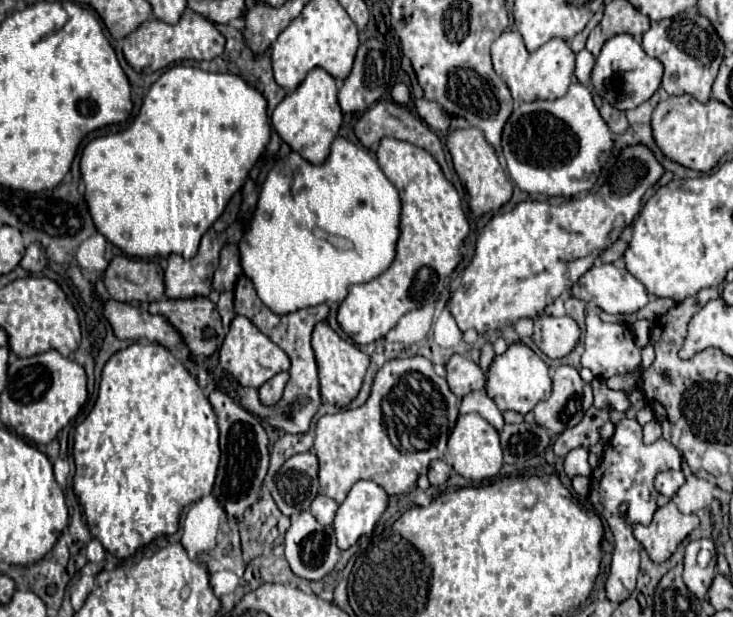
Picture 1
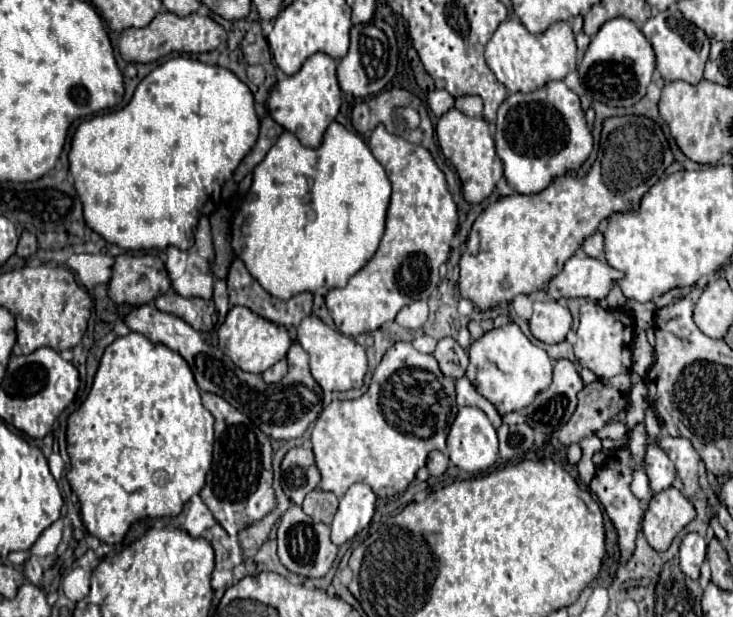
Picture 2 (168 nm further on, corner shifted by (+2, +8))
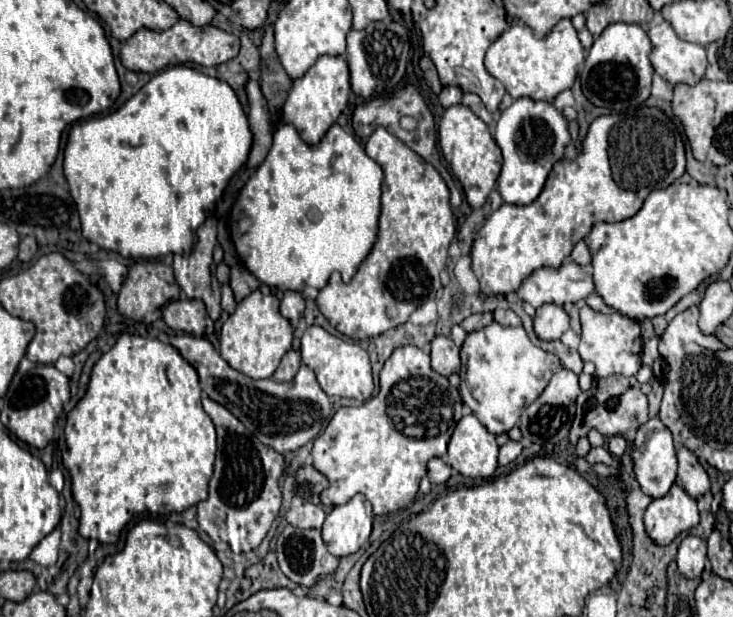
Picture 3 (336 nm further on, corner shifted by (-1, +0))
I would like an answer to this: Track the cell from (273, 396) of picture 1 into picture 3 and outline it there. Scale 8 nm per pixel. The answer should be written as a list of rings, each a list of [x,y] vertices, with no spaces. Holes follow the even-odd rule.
[[[289,351],[283,359],[281,359],[281,365],[279,365],[279,369],[273,373],[273,379],[275,381],[291,381],[293,377],[295,377],[295,373],[299,371],[299,367],[301,367],[301,357],[299,357],[299,353],[297,351]]]

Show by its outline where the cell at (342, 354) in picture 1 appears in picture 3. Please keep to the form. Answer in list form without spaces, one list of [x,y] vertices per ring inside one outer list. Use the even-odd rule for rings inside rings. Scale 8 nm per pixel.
[[[311,325],[301,337],[301,361],[315,371],[315,377],[321,389],[329,397],[355,397],[359,401],[367,401],[373,393],[373,375],[371,363],[365,349],[357,343],[347,343],[331,333],[327,333],[319,325]]]

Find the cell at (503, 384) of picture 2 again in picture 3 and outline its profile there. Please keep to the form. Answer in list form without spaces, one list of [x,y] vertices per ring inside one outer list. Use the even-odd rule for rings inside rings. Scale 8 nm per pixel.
[[[491,323],[479,331],[467,335],[463,343],[463,355],[467,355],[467,373],[465,383],[469,385],[473,397],[481,403],[481,407],[489,409],[499,423],[491,433],[507,433],[511,427],[519,423],[523,407],[533,403],[543,389],[547,387],[553,371],[561,369],[559,359],[553,353],[547,353],[533,345],[523,327],[501,327],[499,323]]]

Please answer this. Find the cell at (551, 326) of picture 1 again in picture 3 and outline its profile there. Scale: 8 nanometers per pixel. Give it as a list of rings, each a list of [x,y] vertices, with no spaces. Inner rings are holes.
[[[543,305],[533,317],[533,327],[541,341],[557,341],[569,329],[569,315],[559,305]]]

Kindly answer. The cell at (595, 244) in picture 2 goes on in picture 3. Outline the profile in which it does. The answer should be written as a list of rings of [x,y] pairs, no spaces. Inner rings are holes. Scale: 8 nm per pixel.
[[[579,241],[571,253],[571,259],[583,267],[589,267],[591,265],[591,253],[587,249],[587,243],[585,241]]]

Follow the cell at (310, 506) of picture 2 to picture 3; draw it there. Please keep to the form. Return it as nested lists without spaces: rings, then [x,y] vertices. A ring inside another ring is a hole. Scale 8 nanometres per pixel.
[[[303,503],[303,505],[295,505],[287,511],[287,521],[295,527],[301,529],[323,529],[323,521],[327,519],[327,511],[323,509],[323,505],[313,505],[313,503]]]

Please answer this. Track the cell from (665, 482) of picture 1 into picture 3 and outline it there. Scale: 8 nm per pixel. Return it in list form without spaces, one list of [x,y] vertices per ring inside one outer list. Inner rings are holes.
[[[659,417],[649,419],[645,425],[637,429],[637,437],[633,443],[633,463],[635,463],[635,475],[641,485],[641,491],[653,499],[665,497],[671,485],[675,483],[677,477],[677,457],[675,457],[675,447],[671,439],[671,431],[659,421]]]

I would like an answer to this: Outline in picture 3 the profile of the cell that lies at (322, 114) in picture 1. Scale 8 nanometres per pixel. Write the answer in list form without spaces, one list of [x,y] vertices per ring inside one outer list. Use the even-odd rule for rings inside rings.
[[[323,55],[319,57],[313,67],[299,79],[293,81],[291,93],[287,95],[287,101],[283,105],[283,123],[295,125],[299,137],[307,141],[309,145],[317,145],[323,139],[323,133],[337,121],[341,111],[347,107],[349,99],[349,69],[343,57],[331,57]]]

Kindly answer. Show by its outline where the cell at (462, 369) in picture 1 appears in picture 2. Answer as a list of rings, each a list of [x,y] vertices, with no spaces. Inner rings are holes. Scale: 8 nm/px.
[[[444,337],[438,341],[434,357],[440,365],[440,371],[452,379],[464,377],[466,375],[466,367],[468,367],[468,355],[466,351],[456,343],[456,339],[452,337]]]

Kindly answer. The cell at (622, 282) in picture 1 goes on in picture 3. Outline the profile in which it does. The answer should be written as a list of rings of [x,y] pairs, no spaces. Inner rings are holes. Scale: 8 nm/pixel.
[[[567,259],[557,271],[547,267],[533,271],[533,275],[527,277],[517,291],[517,295],[533,307],[541,307],[545,303],[577,303],[587,299],[591,293],[595,293],[591,273],[573,259]]]

